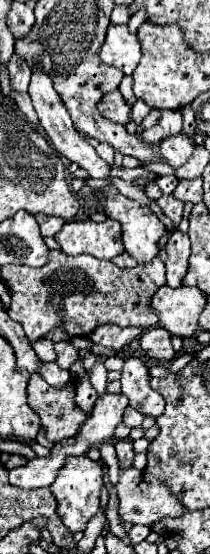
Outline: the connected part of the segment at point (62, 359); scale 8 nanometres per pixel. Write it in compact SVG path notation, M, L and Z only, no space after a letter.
M58 341L58 343L54 343L54 349L56 349L56 355L58 355L58 359L56 359L56 363L58 363L58 367L60 369L70 369L70 365L80 357L78 355L78 351L68 343L68 341Z

